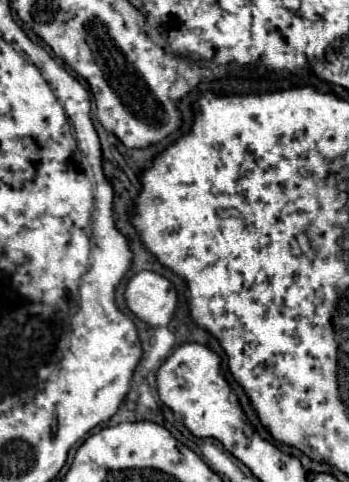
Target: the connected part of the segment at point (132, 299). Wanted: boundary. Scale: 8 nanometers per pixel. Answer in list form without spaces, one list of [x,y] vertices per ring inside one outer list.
[[[154,271],[136,273],[128,281],[124,295],[130,311],[152,327],[168,325],[178,303],[174,285]]]

